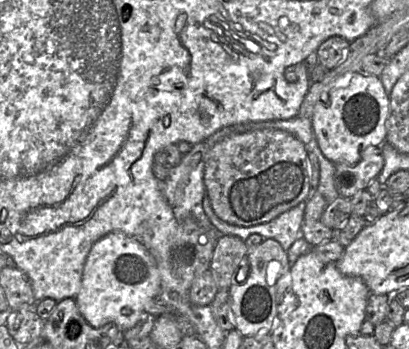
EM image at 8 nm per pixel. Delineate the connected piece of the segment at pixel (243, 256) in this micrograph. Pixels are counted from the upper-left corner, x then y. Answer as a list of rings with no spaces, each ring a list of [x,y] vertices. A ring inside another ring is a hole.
[[[220,235],[210,263],[210,269],[219,289],[229,289],[240,266],[247,262],[249,248],[237,236]]]

